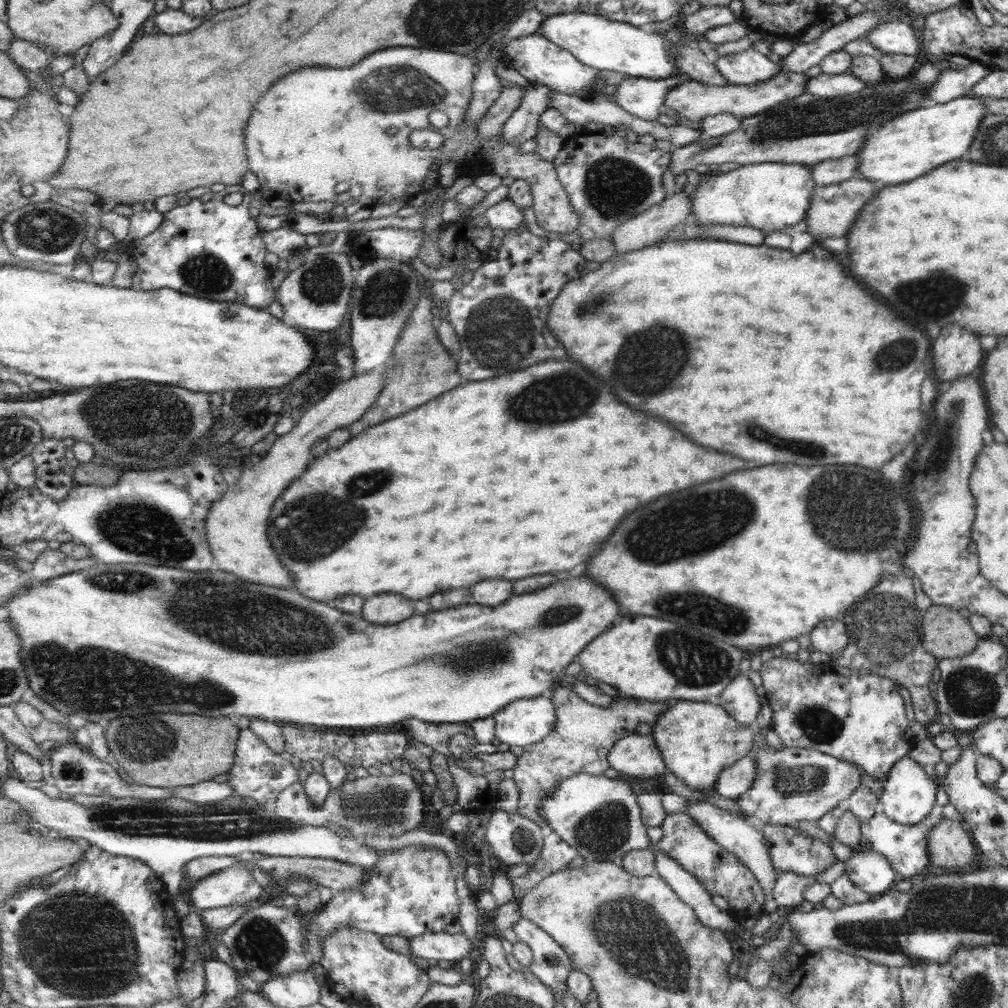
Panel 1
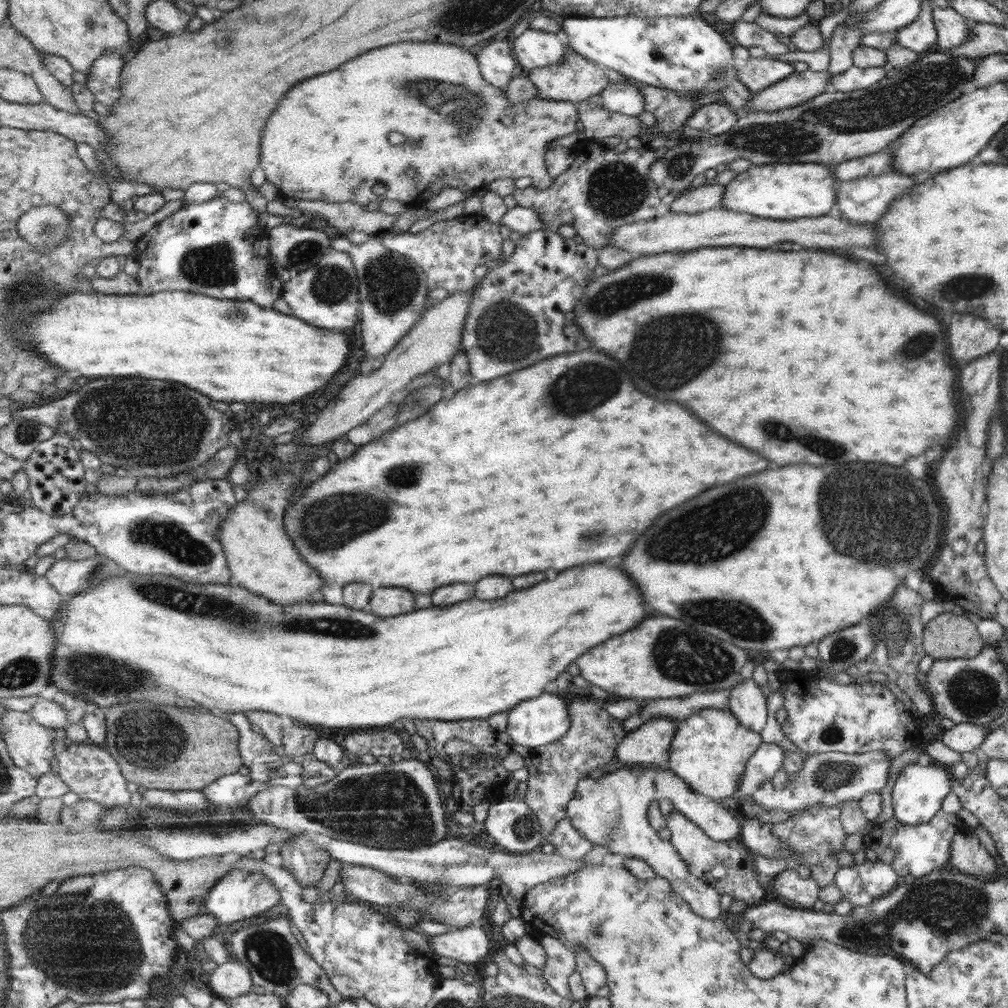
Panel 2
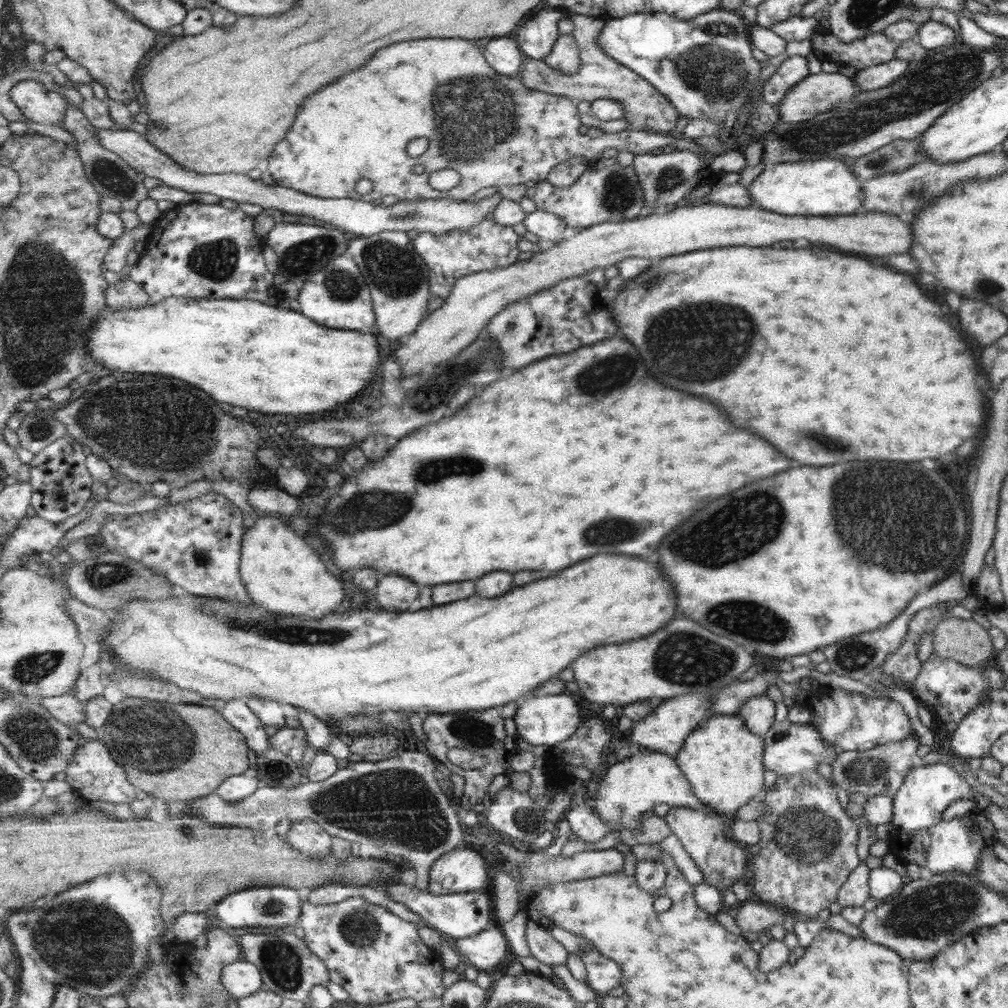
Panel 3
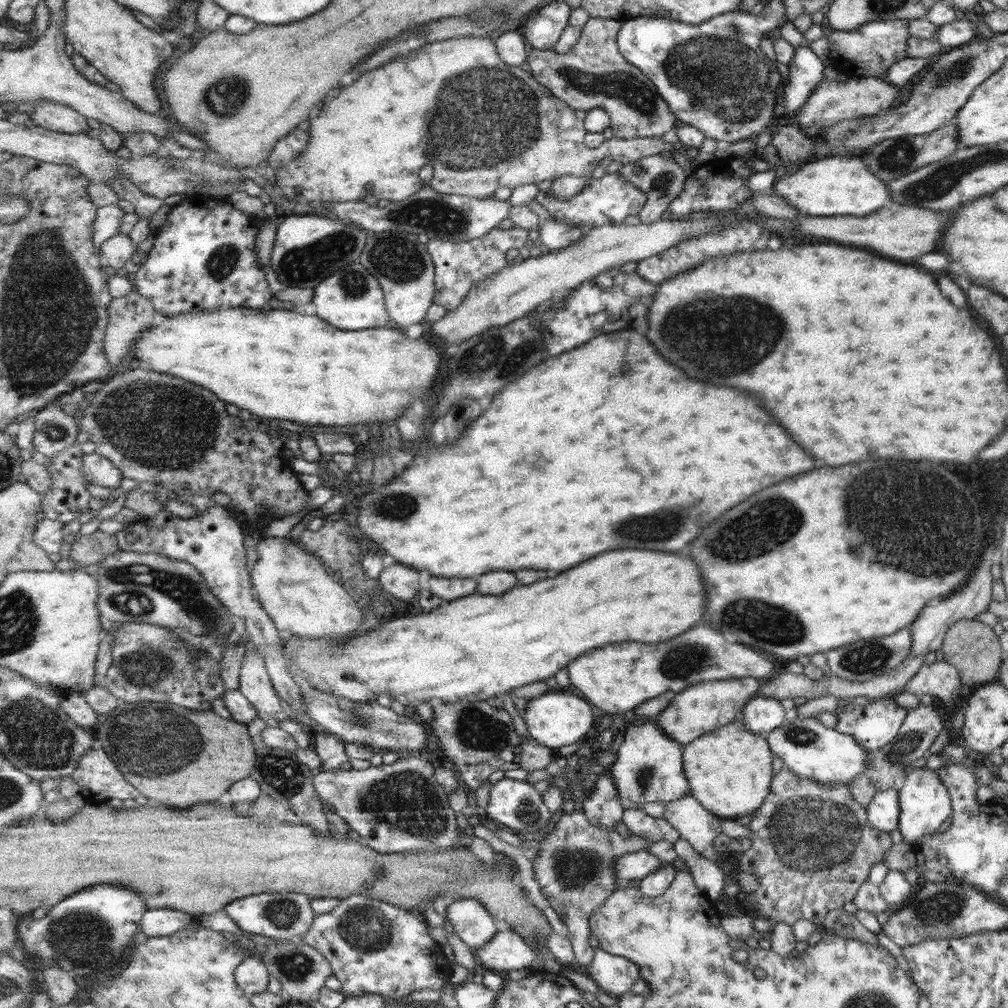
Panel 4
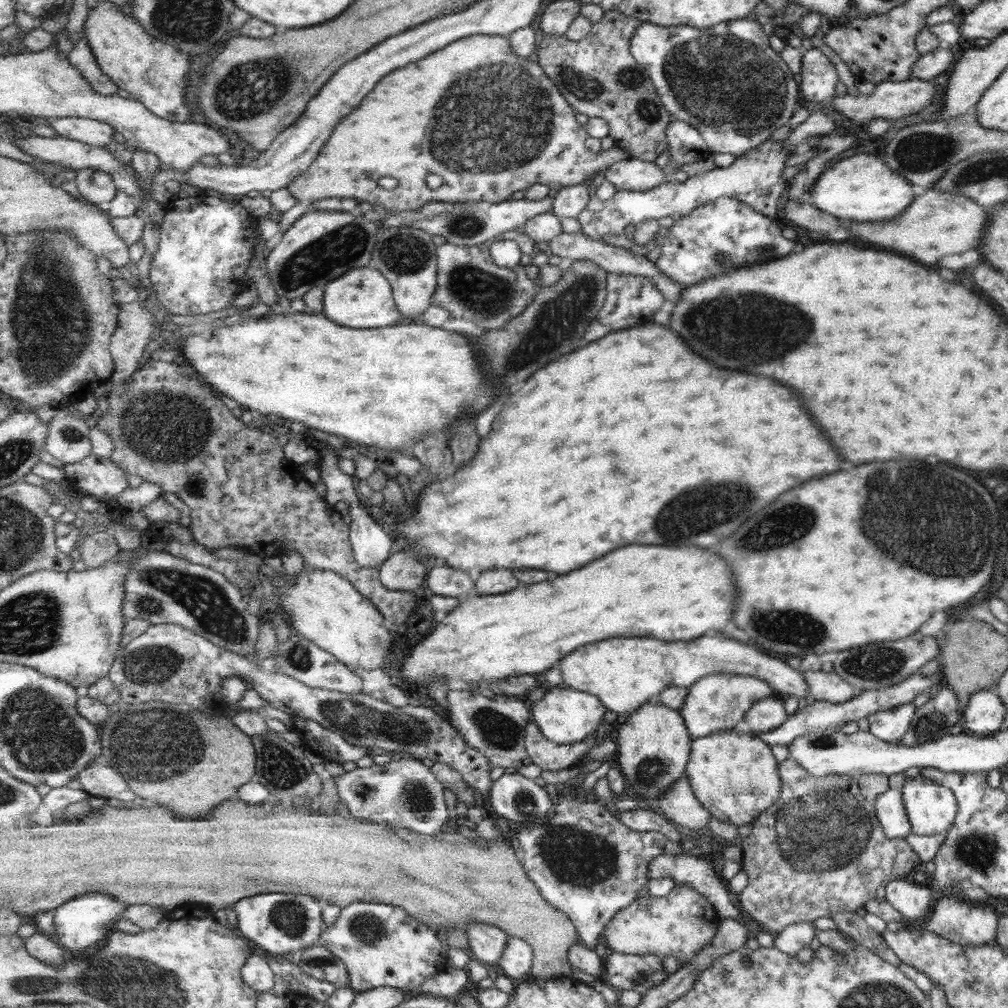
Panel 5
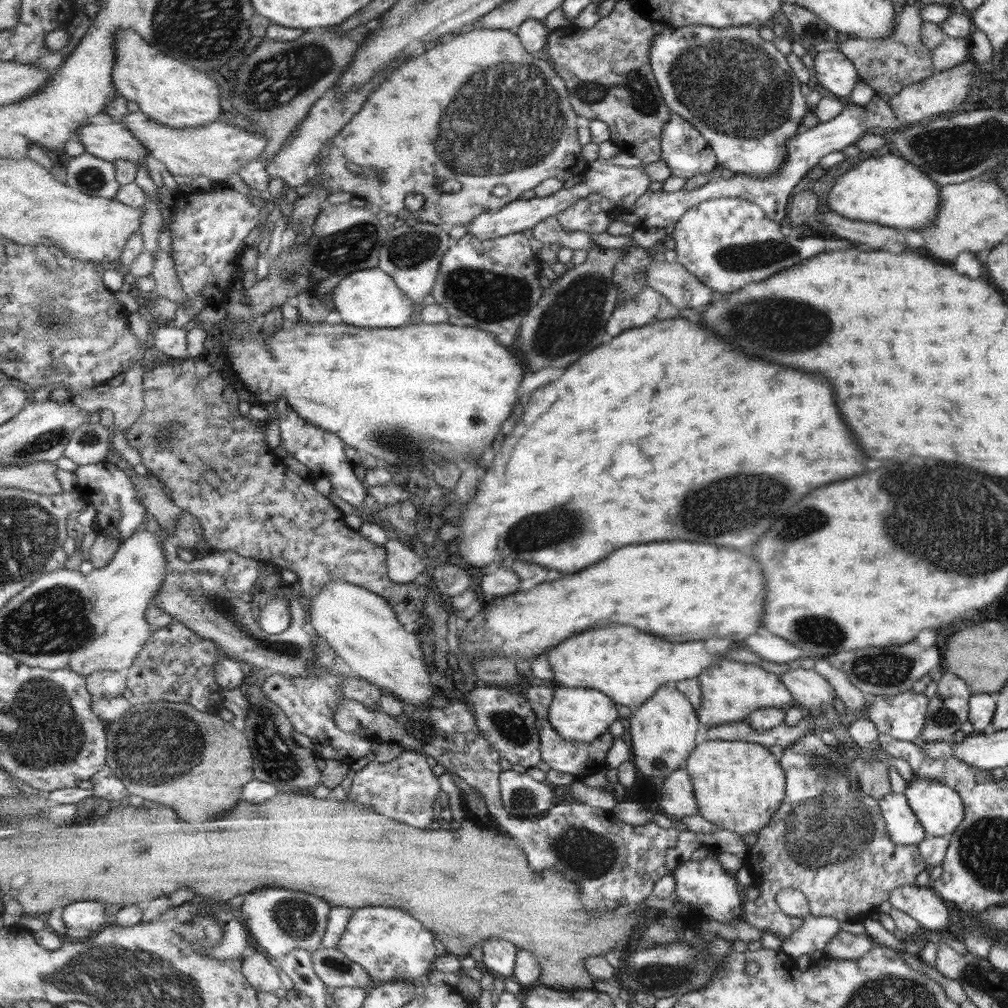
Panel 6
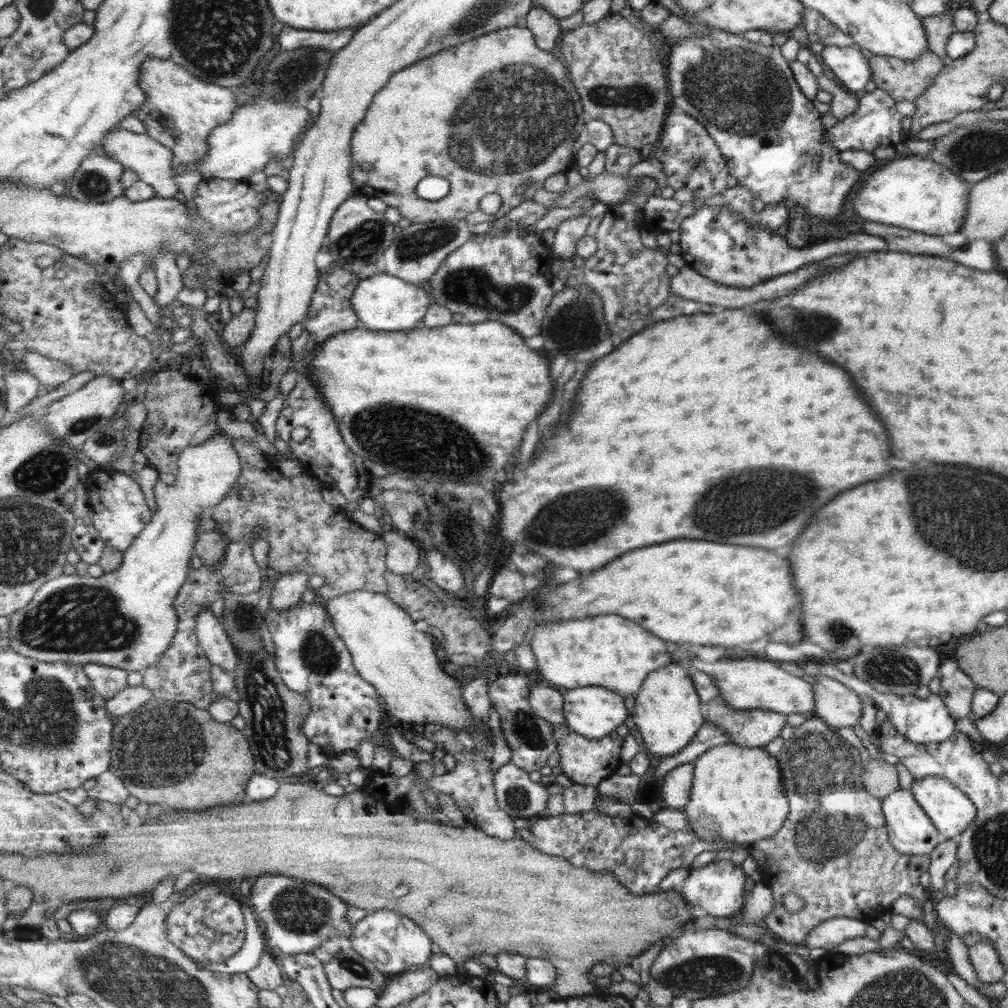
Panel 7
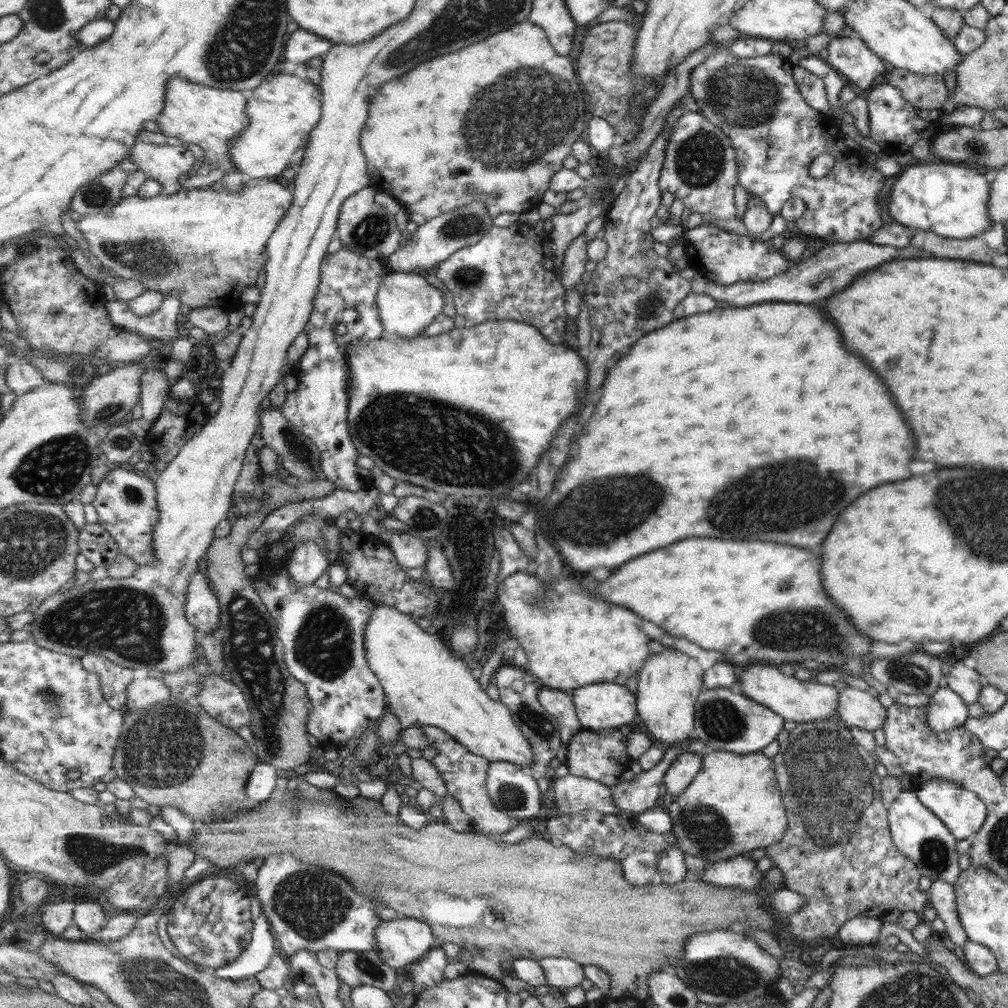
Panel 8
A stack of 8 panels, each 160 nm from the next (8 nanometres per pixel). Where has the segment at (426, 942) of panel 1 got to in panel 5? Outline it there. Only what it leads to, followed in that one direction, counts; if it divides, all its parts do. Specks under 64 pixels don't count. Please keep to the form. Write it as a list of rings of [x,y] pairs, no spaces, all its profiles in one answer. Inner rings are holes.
[[[509,937],[500,962],[502,974],[510,979],[522,981],[531,975],[535,966],[532,946],[525,939]]]

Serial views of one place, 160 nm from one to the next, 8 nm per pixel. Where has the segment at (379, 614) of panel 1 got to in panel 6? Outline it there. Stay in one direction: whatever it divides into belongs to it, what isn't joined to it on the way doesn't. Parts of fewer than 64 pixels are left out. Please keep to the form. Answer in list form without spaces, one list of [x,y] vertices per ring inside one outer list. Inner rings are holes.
[[[397,540],[386,542],[388,550],[388,575],[397,584],[419,581],[419,574],[426,572],[423,560],[415,553],[414,547]]]

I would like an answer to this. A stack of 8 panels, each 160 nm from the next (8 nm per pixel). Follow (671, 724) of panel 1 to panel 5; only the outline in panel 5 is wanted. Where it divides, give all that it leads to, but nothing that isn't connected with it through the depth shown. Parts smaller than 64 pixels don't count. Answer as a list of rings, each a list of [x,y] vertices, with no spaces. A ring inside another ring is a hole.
[[[742,726],[696,738],[692,743],[686,776],[696,797],[714,818],[736,828],[743,824],[750,825],[780,796],[777,762],[771,756],[769,746]]]

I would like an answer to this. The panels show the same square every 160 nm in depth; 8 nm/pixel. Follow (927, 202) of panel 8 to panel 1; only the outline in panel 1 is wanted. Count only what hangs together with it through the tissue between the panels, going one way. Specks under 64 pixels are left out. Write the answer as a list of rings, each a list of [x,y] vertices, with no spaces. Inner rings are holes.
[[[760,162],[756,165],[739,165],[738,168],[733,170],[722,172],[722,174],[713,174],[708,180],[700,182],[700,185],[693,191],[690,196],[693,200],[693,216],[690,221],[697,222],[700,226],[707,226],[708,224],[720,224],[721,226],[751,226],[755,230],[759,230],[763,233],[769,233],[770,231],[783,231],[786,227],[797,224],[797,222],[805,218],[805,212],[809,207],[809,199],[812,188],[815,186],[813,179],[810,175],[810,169],[807,165],[797,164],[783,164],[776,162]]]

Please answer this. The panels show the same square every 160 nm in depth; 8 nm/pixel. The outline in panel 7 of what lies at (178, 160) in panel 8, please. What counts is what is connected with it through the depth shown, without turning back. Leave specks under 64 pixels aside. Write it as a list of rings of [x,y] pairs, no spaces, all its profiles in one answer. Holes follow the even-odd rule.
[[[117,127],[106,134],[102,148],[109,157],[137,172],[140,179],[153,186],[161,198],[179,196],[179,188],[173,182],[175,173],[173,174],[173,167],[171,167],[174,161],[174,152],[164,143],[151,138],[148,134],[135,134],[123,127]]]

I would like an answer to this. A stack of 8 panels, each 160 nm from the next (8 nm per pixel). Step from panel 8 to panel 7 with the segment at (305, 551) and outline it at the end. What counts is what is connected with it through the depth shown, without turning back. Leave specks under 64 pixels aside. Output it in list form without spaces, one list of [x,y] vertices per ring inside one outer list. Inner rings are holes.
[[[288,572],[281,574],[276,580],[269,605],[276,610],[289,610],[300,603],[303,594],[307,592],[310,574],[306,572]]]

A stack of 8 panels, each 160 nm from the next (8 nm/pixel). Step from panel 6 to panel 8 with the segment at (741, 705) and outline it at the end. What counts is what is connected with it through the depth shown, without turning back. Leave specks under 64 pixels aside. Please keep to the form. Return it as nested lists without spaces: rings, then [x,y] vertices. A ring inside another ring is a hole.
[[[747,664],[743,670],[739,669],[739,672],[740,675],[736,678],[736,692],[775,711],[784,721],[792,721],[797,724],[837,717],[835,708],[837,708],[839,692],[838,688],[833,685],[827,686],[827,684],[817,682],[813,684],[808,677],[800,680],[793,676],[786,676],[779,671],[777,665],[772,664]]]

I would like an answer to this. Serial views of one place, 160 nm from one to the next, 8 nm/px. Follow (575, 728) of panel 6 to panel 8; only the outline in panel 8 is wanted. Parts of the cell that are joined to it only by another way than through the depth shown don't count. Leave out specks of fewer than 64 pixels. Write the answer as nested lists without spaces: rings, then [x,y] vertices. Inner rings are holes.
[[[616,683],[583,685],[571,693],[583,729],[604,733],[639,717],[637,694]]]

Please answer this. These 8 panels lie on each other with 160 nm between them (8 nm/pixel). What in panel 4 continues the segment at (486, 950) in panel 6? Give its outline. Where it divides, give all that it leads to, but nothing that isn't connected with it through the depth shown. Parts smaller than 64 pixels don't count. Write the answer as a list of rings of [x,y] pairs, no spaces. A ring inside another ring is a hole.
[[[457,899],[447,903],[446,918],[454,932],[473,950],[479,950],[495,936],[497,924],[477,899]]]

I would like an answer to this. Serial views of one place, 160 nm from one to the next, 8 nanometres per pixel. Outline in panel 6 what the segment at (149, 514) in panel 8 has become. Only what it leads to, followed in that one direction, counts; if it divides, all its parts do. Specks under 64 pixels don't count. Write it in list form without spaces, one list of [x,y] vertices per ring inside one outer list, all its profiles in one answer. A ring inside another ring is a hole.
[[[103,459],[96,463],[78,465],[74,473],[79,484],[78,492],[97,510],[94,524],[98,534],[124,541],[132,537],[135,531],[139,531],[137,528],[146,522],[147,510],[146,506],[143,503],[141,505],[138,498],[135,498],[134,484],[125,471]]]

